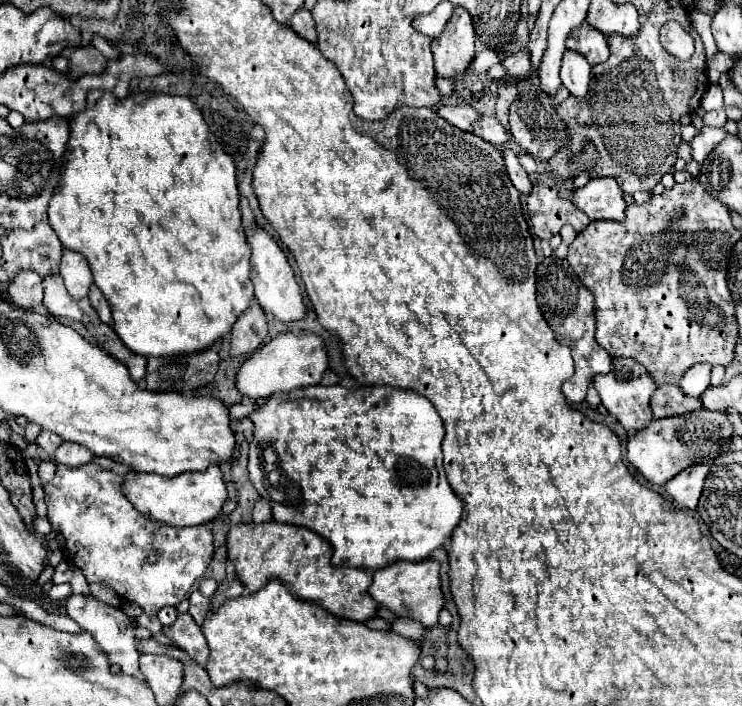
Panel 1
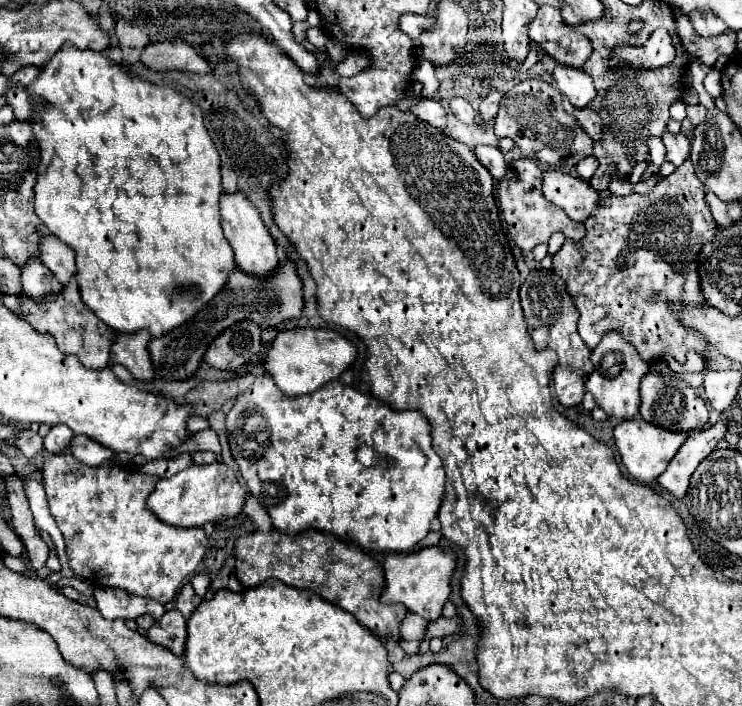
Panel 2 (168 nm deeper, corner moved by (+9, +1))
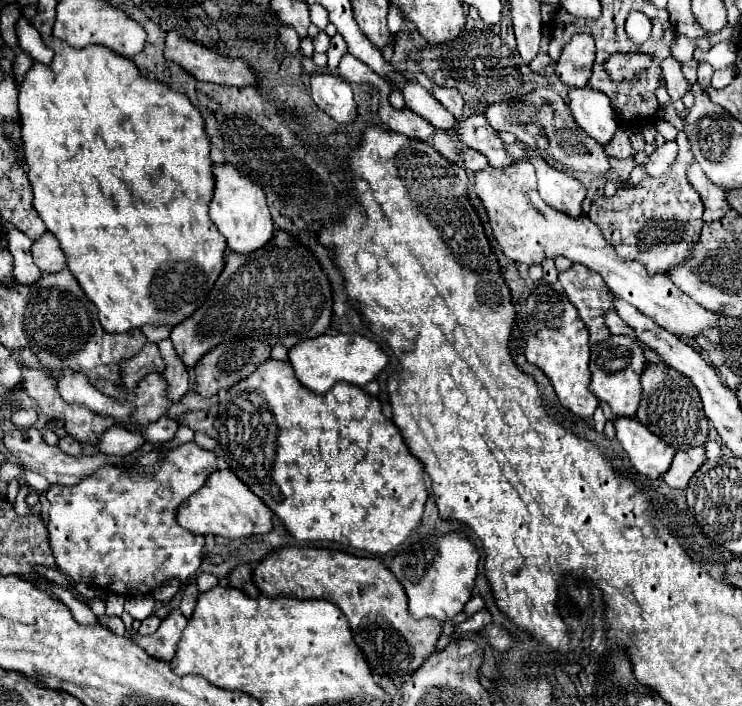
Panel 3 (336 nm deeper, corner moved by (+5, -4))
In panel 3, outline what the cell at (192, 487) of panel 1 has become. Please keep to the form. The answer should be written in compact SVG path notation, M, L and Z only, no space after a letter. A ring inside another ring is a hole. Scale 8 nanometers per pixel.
M230 469L214 471L208 483L186 499L186 507L176 509L176 517L180 527L196 535L222 535L226 539L262 535L272 529L272 511Z

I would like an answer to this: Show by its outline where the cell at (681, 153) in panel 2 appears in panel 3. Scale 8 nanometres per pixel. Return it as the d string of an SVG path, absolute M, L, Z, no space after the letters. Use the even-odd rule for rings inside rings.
M668 141L666 145L658 147L652 155L650 155L650 161L644 165L648 175L650 177L658 177L658 175L664 175L664 171L668 171L668 167L672 167L672 163L676 161L676 155L678 155L678 145L676 141Z

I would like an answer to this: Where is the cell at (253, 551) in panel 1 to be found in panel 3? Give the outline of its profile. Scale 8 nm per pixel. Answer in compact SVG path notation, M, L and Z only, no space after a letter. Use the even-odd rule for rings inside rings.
M286 545L278 551L268 553L256 565L256 569L252 571L252 581L256 583L256 587L264 597L292 595L296 599L328 599L330 603L338 605L342 613L348 617L354 641L364 651L374 675L390 675L392 679L406 679L434 651L434 645L442 631L438 619L412 619L412 615L408 615L404 589L400 587L398 579L382 565L380 559L370 559L370 557L364 559L336 549Z

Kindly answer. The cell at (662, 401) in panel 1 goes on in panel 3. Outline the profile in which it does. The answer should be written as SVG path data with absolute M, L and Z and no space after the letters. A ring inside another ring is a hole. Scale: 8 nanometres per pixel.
M648 363L642 375L642 401L636 413L638 421L648 427L662 441L672 445L676 451L686 451L696 445L704 445L708 439L708 419L702 411L698 389L692 381L664 363Z

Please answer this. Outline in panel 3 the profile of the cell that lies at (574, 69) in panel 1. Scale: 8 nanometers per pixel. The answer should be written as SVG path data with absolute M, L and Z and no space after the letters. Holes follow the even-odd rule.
M572 87L568 93L568 107L572 109L576 123L600 143L608 143L618 129L610 99L600 91L590 87Z

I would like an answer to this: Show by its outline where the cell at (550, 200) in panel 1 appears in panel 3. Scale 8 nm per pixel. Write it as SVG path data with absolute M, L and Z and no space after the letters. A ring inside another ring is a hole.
M526 159L514 161L512 167L488 167L484 171L478 171L476 193L488 211L498 247L508 259L524 265L538 265L544 259L564 255L572 263L582 263L588 269L598 271L614 295L634 305L644 315L654 319L654 323L680 339L694 341L696 337L704 335L706 329L720 329L720 313L708 311L694 303L668 279L668 275L648 275L644 265L618 257L616 251L608 247L600 229L588 217L572 219L560 211L550 209L538 195L536 173L532 163L528 163Z

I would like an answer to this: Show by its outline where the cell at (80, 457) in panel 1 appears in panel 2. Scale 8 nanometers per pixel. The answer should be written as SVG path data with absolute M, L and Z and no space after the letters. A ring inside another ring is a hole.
M74 436L70 450L72 450L76 460L80 460L88 466L96 466L100 462L106 462L106 460L114 458L112 450L108 450L100 442L92 442L92 438L84 438L84 436Z

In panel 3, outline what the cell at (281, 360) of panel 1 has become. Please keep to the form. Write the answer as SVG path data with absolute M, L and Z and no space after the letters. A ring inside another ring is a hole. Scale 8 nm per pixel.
M320 335L316 339L308 339L298 343L288 351L290 365L294 369L296 379L314 393L326 393L338 381L346 381L352 385L366 385L372 381L388 363L388 357L378 347L378 343L370 341L362 335Z

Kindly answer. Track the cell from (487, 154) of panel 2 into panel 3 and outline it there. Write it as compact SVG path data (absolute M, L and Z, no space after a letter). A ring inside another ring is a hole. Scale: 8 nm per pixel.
M464 149L462 155L464 155L464 165L466 165L466 169L470 169L470 171L482 171L484 167L490 165L488 159L484 159L484 155L480 155L478 151Z

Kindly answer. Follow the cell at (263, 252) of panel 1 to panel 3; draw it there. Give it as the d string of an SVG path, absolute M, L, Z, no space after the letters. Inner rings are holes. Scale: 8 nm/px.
M230 163L214 165L214 199L210 205L210 219L226 237L226 243L236 253L252 253L274 239L274 225L266 205L266 197L258 185L240 175Z

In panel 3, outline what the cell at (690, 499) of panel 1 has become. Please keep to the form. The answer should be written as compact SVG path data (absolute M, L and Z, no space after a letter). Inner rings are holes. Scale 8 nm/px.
M692 447L688 451L678 451L676 459L672 461L672 467L664 473L664 481L674 489L686 489L688 481L694 477L694 473L702 467L704 461L706 461L704 447Z

